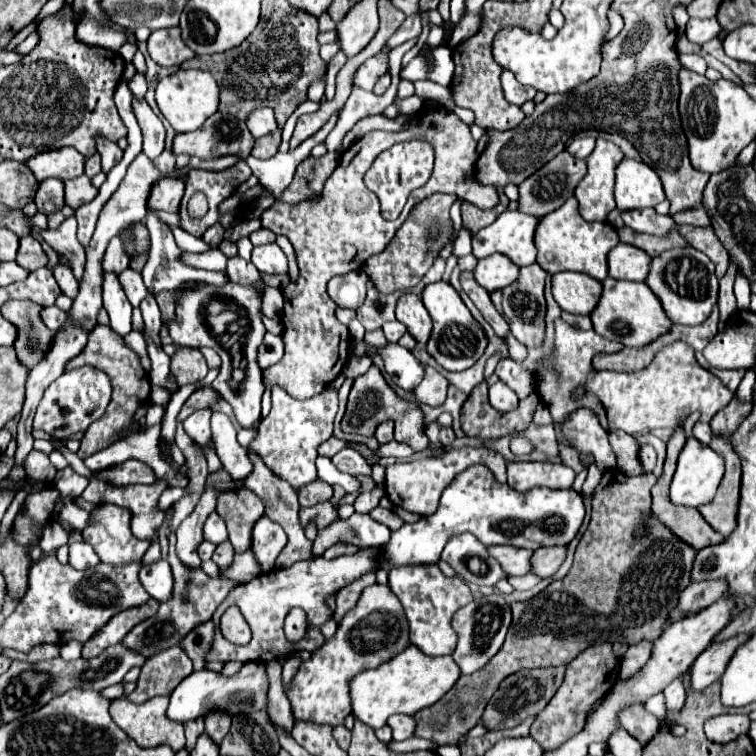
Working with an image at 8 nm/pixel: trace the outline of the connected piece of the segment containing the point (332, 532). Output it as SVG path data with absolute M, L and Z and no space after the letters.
M353 513L349 519L339 519L339 523L317 533L317 539L313 541L313 555L323 555L339 539L357 547L381 547L389 541L389 537L391 531L385 525L373 521L369 515Z

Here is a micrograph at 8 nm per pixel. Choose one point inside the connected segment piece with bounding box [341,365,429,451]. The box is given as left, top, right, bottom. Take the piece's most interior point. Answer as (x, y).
(371, 400)

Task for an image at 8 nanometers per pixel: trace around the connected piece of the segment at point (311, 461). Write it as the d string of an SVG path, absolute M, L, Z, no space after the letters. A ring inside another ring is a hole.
M271 387L273 407L271 413L259 425L259 437L249 445L253 451L261 455L265 465L281 479L291 483L297 491L301 485L317 479L315 459L317 447L333 435L333 421L339 409L339 393L333 387L327 387L308 400L297 401L285 389Z

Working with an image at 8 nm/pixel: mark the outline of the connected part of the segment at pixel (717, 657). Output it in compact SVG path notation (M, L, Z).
M741 635L739 639L729 639L727 643L711 643L689 667L689 681L691 681L691 689L693 691L703 691L707 689L711 683L719 681L731 655L735 653L735 649L745 643L749 639L749 635Z

